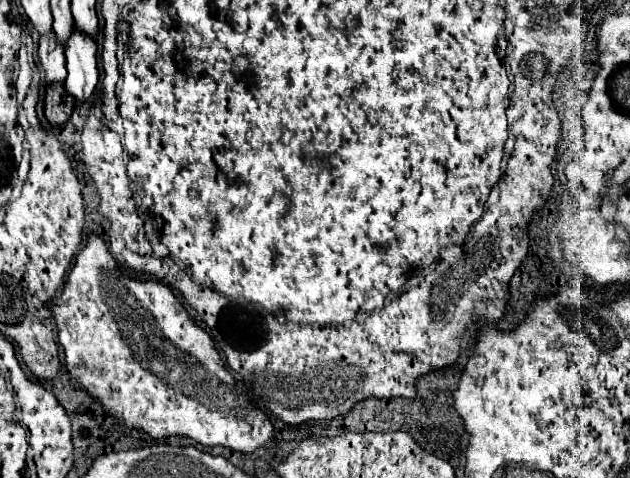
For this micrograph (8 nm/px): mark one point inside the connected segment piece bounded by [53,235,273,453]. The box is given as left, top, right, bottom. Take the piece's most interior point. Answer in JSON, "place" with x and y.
{"place":[130,344]}

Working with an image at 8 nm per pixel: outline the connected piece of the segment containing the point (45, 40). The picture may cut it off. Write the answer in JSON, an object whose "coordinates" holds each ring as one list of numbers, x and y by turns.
{"coordinates":[[45,35,39,39,39,63,45,69,45,81,47,83,63,83,67,69,65,69,65,55,61,43,55,39,55,35]]}

